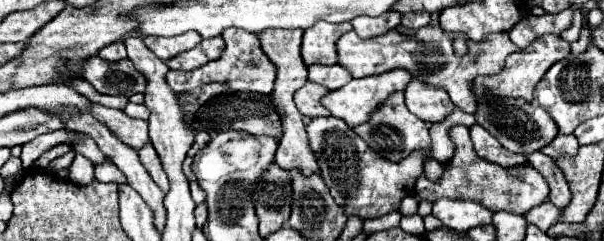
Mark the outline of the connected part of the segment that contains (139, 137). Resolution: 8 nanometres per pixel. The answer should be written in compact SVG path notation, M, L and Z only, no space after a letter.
M90 104L90 112L94 112L94 116L98 116L98 122L106 124L114 136L118 136L134 150L140 150L150 140L146 120L136 120L130 118L124 110L112 110L98 104Z

